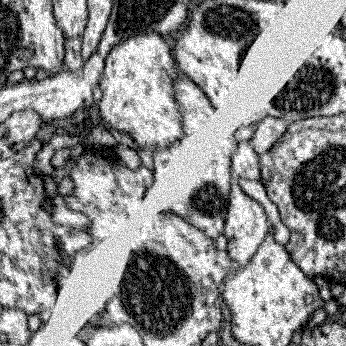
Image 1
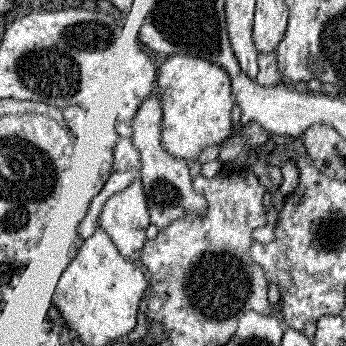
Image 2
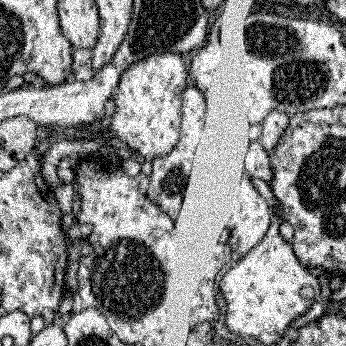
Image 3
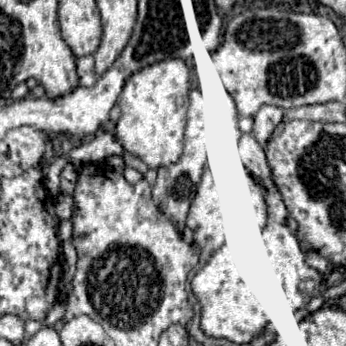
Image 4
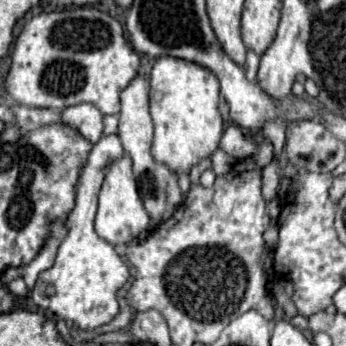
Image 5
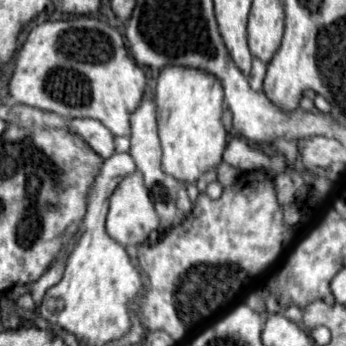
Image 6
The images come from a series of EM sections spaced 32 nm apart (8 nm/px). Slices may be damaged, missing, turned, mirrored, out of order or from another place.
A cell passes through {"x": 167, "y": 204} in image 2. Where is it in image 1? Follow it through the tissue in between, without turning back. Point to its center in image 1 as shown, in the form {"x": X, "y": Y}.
{"x": 204, "y": 190}

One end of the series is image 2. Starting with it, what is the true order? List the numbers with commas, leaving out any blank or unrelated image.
2, 1, 3, 4, 6, 5

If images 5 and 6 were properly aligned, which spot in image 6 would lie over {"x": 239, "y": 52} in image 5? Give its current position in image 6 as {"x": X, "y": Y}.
{"x": 245, "y": 60}

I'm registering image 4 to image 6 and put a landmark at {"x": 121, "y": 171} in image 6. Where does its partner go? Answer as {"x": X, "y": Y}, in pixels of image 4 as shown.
{"x": 249, "y": 157}

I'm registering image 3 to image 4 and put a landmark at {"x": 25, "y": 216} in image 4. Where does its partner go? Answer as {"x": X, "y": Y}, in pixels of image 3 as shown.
{"x": 26, "y": 211}

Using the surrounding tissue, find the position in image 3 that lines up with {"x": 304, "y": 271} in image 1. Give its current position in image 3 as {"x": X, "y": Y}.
{"x": 304, "y": 267}

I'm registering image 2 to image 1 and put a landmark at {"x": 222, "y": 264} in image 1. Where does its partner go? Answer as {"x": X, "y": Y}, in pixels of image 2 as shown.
{"x": 148, "y": 254}

